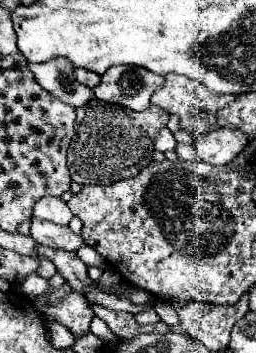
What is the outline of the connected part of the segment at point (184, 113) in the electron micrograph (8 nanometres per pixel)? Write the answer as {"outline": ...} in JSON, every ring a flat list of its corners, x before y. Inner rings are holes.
{"outline":[[167,74,165,76,165,84,163,88,153,96,151,104,167,110,169,114,177,114,181,118,181,128,187,130,189,134,193,136,201,136,203,132,207,132,207,126,217,126,217,120,215,120,215,112,223,106,227,106,229,102,233,102,235,96,233,94,215,94,211,90,207,90,207,86,187,78,187,76,181,76,181,74]]}

